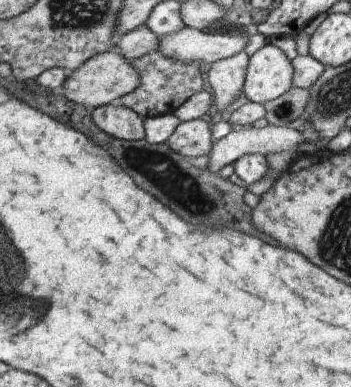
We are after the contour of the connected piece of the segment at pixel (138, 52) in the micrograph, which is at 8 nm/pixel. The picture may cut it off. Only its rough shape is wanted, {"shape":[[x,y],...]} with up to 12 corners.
{"shape":[[142,25],[117,42],[122,58],[133,62],[157,51],[158,37]]}

